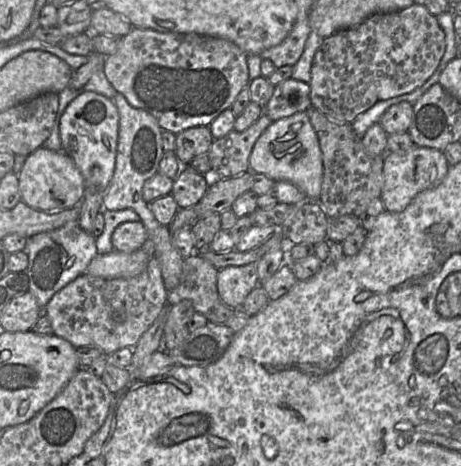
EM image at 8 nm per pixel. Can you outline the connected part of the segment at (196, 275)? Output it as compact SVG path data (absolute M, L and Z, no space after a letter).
M199 254L185 258L180 283L168 293L169 306L183 300L192 302L195 312L203 314L208 321L224 324L236 309L224 304L218 294L219 270Z

